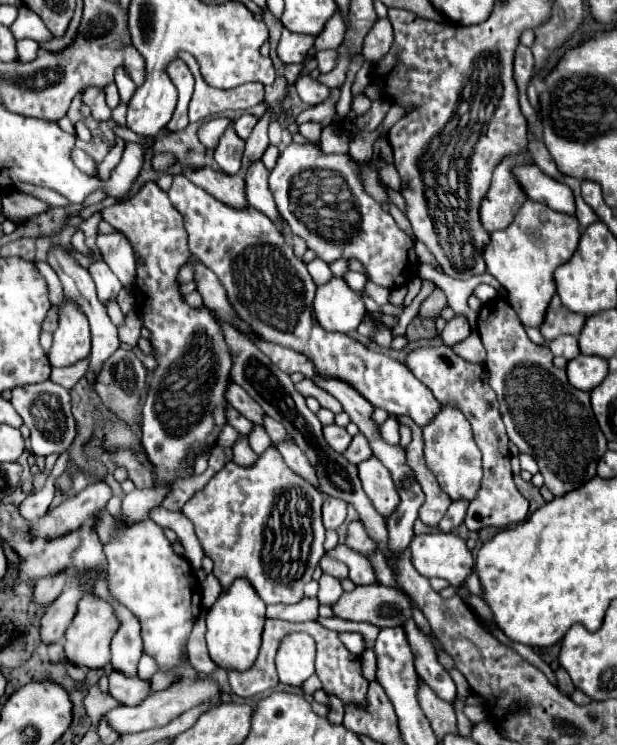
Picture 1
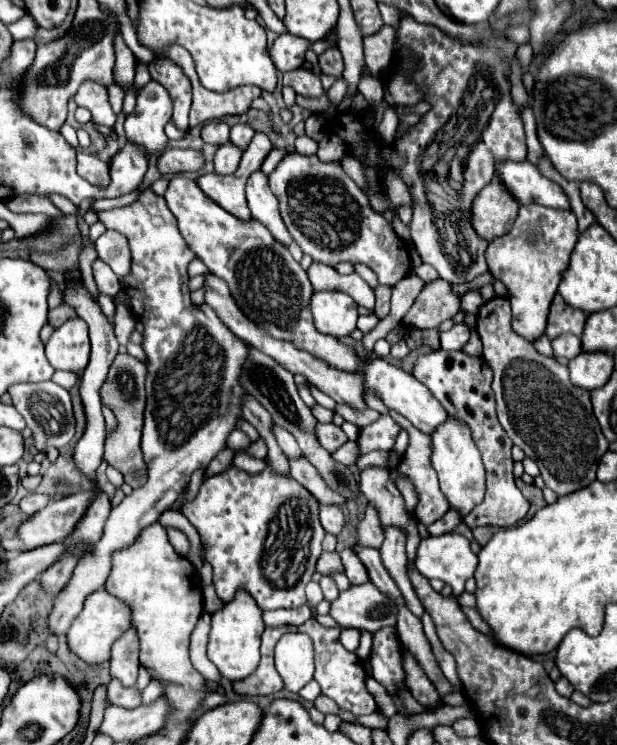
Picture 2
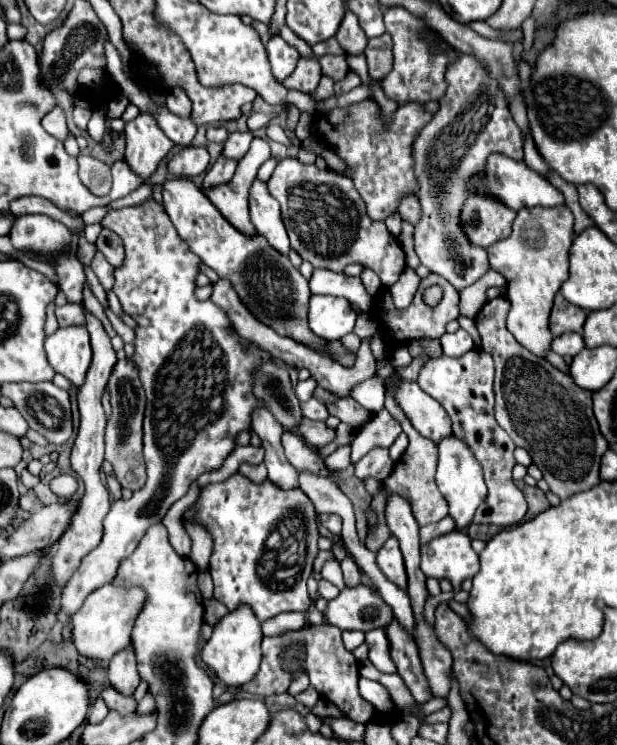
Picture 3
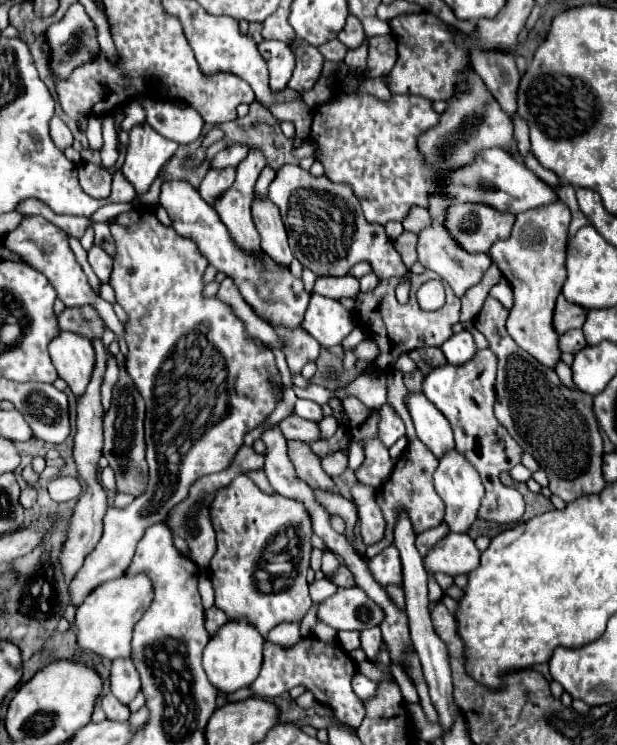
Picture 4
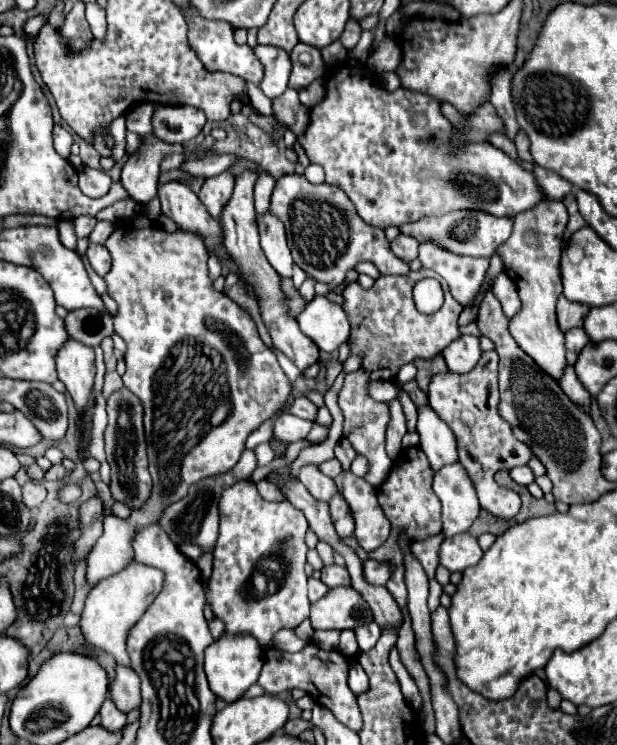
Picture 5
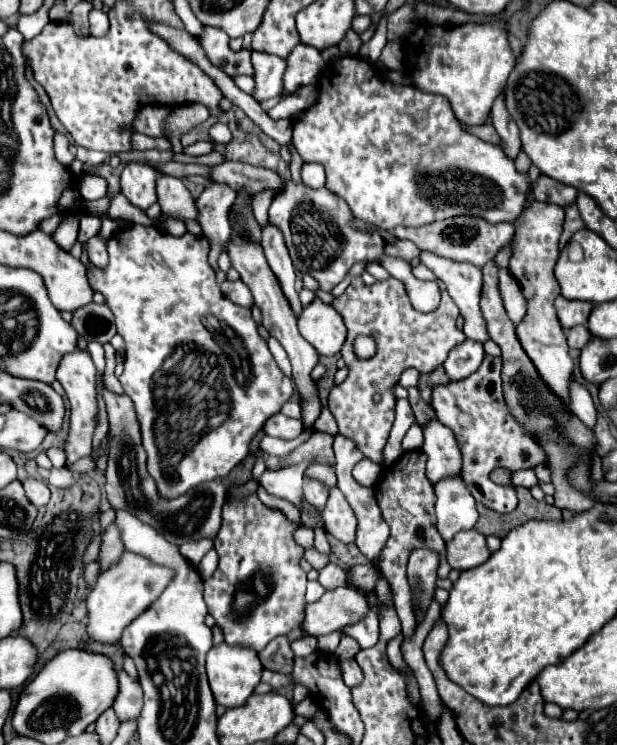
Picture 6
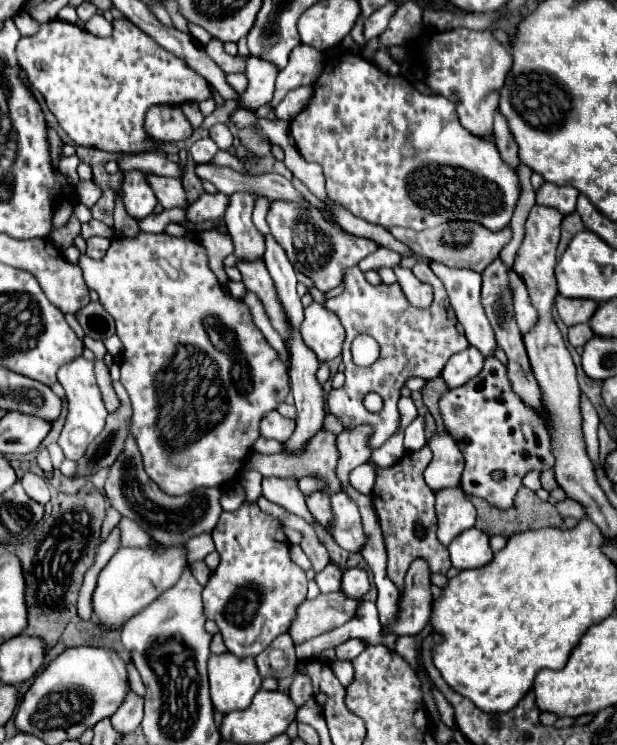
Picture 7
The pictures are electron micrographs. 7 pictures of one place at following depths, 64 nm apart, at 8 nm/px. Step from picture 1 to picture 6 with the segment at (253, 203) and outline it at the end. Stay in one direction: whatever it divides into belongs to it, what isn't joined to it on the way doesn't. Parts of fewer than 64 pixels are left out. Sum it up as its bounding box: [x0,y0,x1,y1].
[262,224,302,316]

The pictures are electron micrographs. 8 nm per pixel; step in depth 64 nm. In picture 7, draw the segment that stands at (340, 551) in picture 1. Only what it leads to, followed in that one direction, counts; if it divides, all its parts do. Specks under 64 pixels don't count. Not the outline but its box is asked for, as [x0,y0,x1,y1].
[316,564,342,592]

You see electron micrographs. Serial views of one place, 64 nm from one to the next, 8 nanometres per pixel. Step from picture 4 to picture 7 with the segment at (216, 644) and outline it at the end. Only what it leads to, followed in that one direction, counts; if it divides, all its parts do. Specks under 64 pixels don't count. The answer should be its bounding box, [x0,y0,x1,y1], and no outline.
[210,652,262,712]

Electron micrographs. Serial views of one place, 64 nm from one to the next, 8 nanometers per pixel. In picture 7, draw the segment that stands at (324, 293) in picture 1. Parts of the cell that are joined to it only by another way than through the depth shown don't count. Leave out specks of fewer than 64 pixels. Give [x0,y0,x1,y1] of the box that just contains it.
[302,302,344,362]

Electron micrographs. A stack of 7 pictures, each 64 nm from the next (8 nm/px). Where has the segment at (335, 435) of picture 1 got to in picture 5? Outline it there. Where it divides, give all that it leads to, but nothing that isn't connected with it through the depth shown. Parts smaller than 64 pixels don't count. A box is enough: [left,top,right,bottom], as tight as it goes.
[274,412,312,442]

